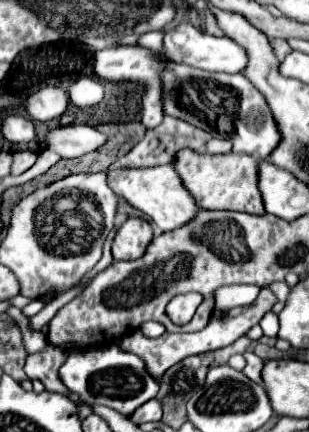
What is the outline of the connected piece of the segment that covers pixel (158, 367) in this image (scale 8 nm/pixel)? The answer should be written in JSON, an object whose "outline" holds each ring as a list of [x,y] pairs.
{"outline":[[[262,289],[260,295],[258,295],[258,301],[248,305],[248,307],[236,307],[236,309],[230,309],[226,311],[222,317],[218,315],[212,315],[210,323],[202,329],[202,331],[196,331],[196,333],[164,333],[162,337],[158,339],[148,339],[142,335],[142,331],[134,331],[130,335],[124,337],[124,349],[130,351],[134,349],[134,353],[138,357],[144,359],[146,363],[146,371],[156,379],[160,381],[164,371],[170,369],[172,365],[180,363],[182,359],[190,357],[190,355],[196,355],[196,353],[206,353],[206,351],[216,351],[216,349],[222,349],[226,345],[232,345],[236,339],[240,339],[242,335],[246,335],[250,331],[250,327],[258,325],[260,319],[264,317],[264,313],[268,313],[276,303],[276,295],[270,291],[270,289]]]}

